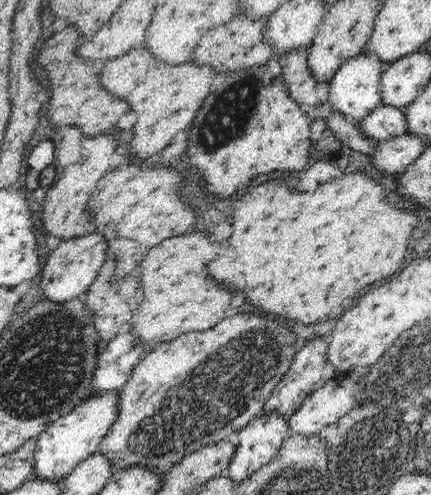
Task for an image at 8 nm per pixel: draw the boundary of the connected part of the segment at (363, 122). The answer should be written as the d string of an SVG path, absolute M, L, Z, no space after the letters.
M386 103L380 104L360 119L360 127L368 137L377 141L385 141L408 133L408 117L405 108Z

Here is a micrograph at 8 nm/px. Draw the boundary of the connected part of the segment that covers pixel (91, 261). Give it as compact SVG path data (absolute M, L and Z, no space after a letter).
M102 231L64 239L51 252L52 254L46 262L46 268L44 268L42 290L44 290L46 299L52 299L56 302L72 300L86 294L88 287L96 280L96 276L100 274L100 268L109 257L108 241L106 241L106 235Z

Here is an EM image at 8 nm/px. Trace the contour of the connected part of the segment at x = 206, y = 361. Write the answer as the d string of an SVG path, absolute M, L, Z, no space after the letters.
M234 314L230 318L224 318L220 324L216 324L214 328L210 328L206 332L200 332L200 330L186 332L186 334L181 334L178 338L160 343L145 354L142 361L132 371L128 383L120 390L120 413L118 421L112 426L108 434L104 436L99 450L106 454L106 457L112 461L112 465L114 465L114 470L116 471L122 470L128 465L148 465L148 467L154 467L159 473L166 473L183 456L199 448L213 445L227 438L237 446L239 442L238 432L242 431L253 419L256 419L264 412L266 400L270 398L275 387L283 380L283 377L294 363L295 356L298 353L298 348L294 348L294 342L296 342L296 332L292 332L278 318L268 318L266 314Z

